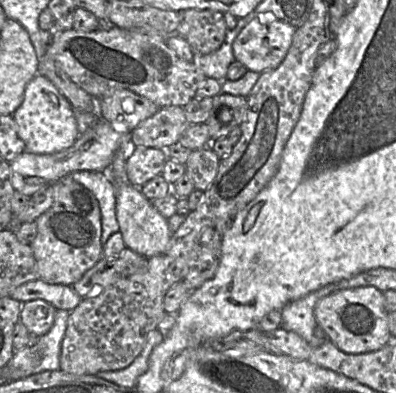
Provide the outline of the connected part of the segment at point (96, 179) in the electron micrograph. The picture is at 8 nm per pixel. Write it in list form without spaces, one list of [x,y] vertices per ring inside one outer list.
[[[76,171],[71,177],[90,190],[96,197],[101,211],[101,244],[104,246],[109,237],[119,231],[116,217],[116,198],[114,181],[106,172]]]

